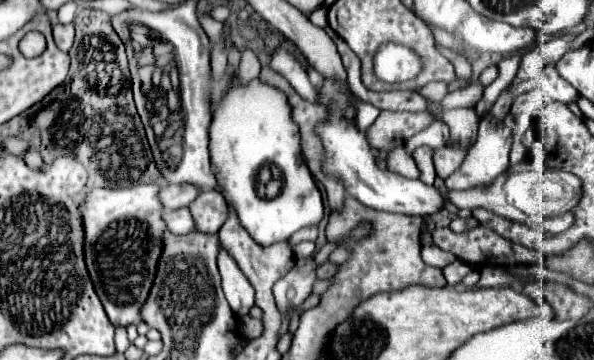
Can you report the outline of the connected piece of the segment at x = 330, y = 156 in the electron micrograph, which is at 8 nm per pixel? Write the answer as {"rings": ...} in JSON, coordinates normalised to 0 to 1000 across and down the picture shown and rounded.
{"rings":[[[542,217],[542,239],[535,244],[535,294],[549,300],[549,328],[539,333],[529,356],[532,378],[542,389],[545,444],[542,478],[556,494],[566,494],[579,511],[586,544],[603,556],[606,567],[636,583],[636,589],[670,589],[690,600],[721,600],[744,578],[747,556],[731,517],[717,517],[707,500],[690,500],[657,472],[640,472],[630,439],[630,422],[613,378],[613,367],[599,350],[599,272],[586,261],[579,228],[562,217]]]}

